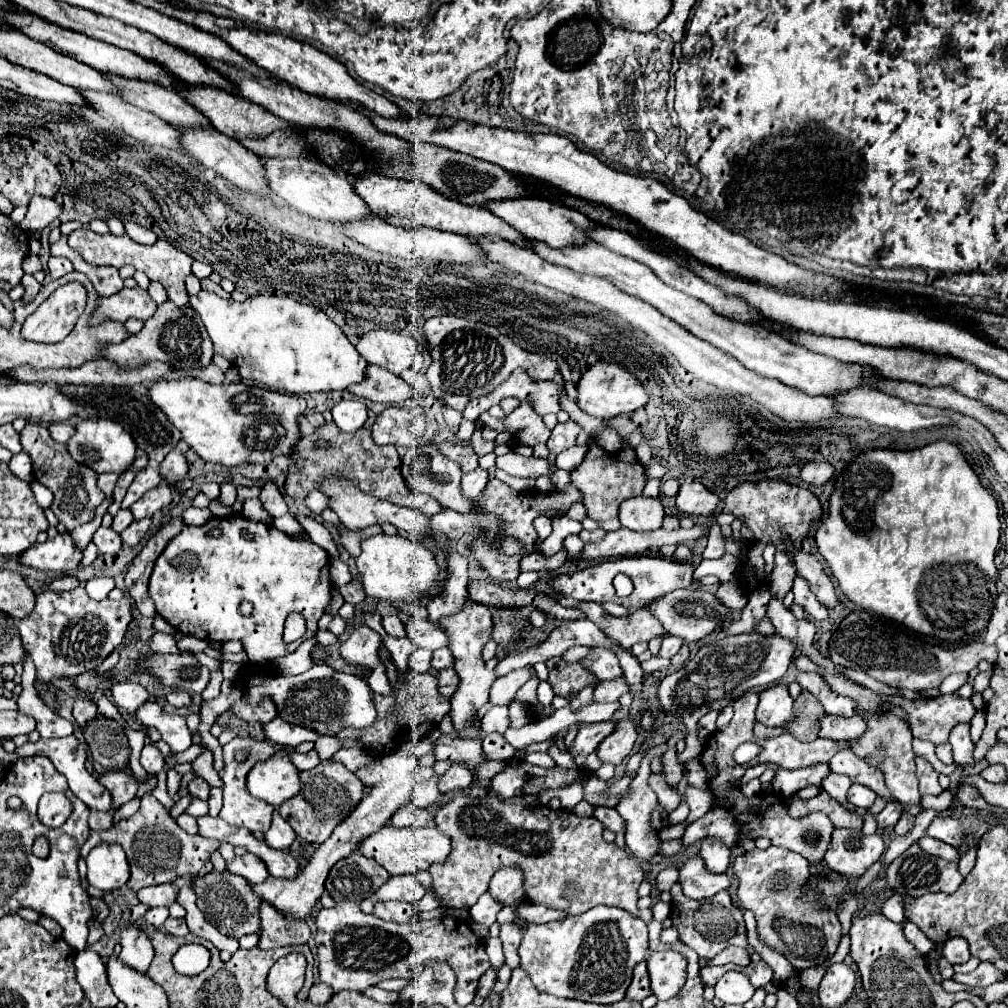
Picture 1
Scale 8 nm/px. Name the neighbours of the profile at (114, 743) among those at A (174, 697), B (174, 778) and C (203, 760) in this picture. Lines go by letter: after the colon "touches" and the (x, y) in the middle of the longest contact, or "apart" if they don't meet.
A: apart
B: apart
C: apart

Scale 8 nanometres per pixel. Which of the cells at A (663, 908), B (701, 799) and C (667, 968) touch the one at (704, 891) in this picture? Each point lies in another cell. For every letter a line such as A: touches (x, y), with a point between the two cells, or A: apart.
A: apart
B: apart
C: apart

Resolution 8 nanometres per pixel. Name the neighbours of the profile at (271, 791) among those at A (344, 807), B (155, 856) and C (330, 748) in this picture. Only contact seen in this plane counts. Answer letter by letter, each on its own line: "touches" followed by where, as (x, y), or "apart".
A: touches (293, 796)
B: apart
C: apart

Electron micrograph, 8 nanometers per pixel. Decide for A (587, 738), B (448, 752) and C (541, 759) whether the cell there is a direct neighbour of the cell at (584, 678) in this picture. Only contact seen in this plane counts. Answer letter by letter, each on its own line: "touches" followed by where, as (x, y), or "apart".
A: apart
B: apart
C: apart

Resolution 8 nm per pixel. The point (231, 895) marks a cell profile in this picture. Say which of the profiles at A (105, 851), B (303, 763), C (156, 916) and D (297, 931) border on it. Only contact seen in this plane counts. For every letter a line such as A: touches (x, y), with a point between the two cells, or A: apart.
A: apart
B: apart
C: apart
D: touches (259, 917)

